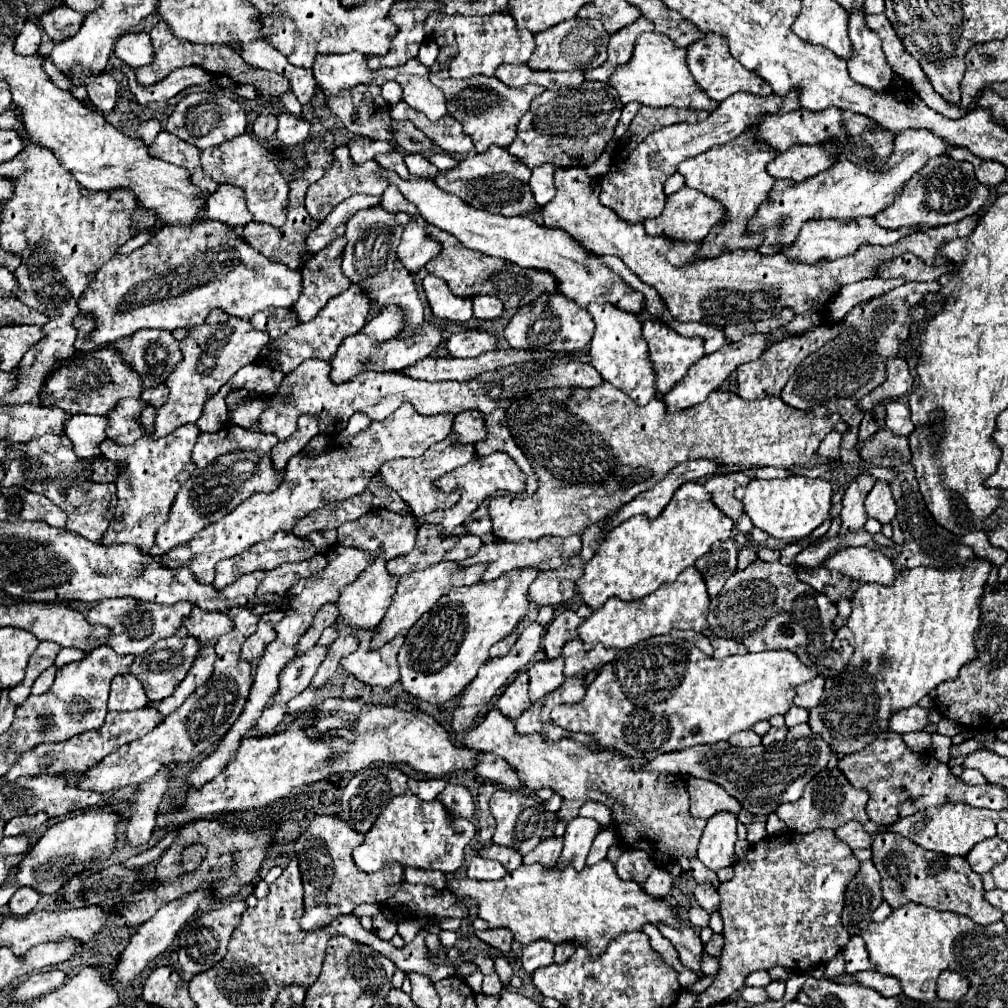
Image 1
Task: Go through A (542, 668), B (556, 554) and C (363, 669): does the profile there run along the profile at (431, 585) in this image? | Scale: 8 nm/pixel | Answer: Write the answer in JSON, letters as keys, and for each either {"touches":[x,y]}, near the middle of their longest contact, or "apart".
{"A":"apart","B":{"touches":[474,565]},"C":{"touches":[385,644]}}

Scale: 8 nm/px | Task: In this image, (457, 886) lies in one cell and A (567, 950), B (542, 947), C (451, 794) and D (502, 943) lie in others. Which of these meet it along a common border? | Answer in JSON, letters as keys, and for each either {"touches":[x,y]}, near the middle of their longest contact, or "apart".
{"A":{"touches":[567,941]},"B":{"touches":[540,939]},"C":"apart","D":{"touches":[504,927]}}

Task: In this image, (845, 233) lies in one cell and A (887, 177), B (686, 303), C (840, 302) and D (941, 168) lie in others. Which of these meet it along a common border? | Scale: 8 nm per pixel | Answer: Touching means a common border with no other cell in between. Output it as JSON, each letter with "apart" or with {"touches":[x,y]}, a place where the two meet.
{"A":{"touches":[825,219]},"B":{"touches":[855,250]},"C":"apart","D":{"touches":[900,227]}}

